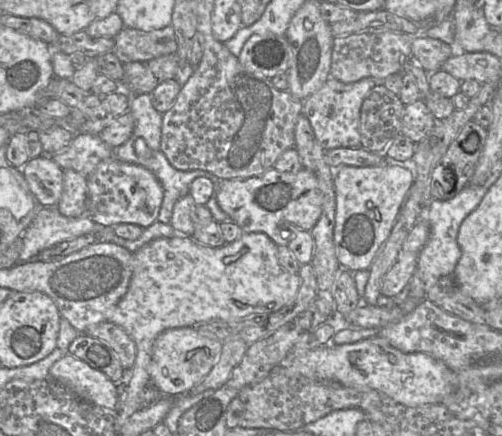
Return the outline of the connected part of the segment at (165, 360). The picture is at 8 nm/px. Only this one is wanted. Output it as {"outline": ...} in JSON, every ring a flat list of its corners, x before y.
{"outline":[[193,327,167,329,153,343,148,367,150,381,162,395,181,396,189,393,209,373,221,351,221,341,201,335]]}

